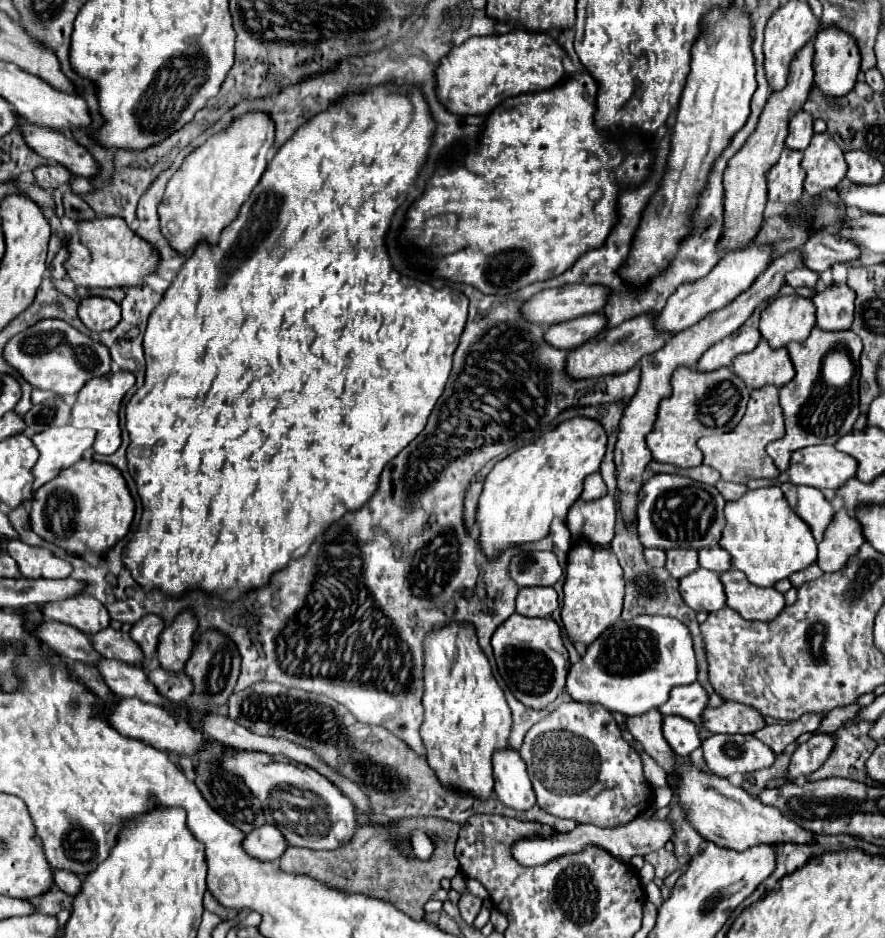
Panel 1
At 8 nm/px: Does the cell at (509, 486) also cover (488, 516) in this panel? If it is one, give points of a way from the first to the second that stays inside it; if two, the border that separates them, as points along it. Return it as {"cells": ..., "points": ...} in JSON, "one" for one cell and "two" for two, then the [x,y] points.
{"cells":"one","points":[[502,494]]}

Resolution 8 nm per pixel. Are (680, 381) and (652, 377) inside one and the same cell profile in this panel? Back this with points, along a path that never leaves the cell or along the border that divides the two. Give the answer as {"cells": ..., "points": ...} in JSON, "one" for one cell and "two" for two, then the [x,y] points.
{"cells":"two","points":[[652,458],[651,451],[646,445],[646,435],[653,429],[659,402],[663,398],[670,396],[671,376],[680,367],[696,369]]}

